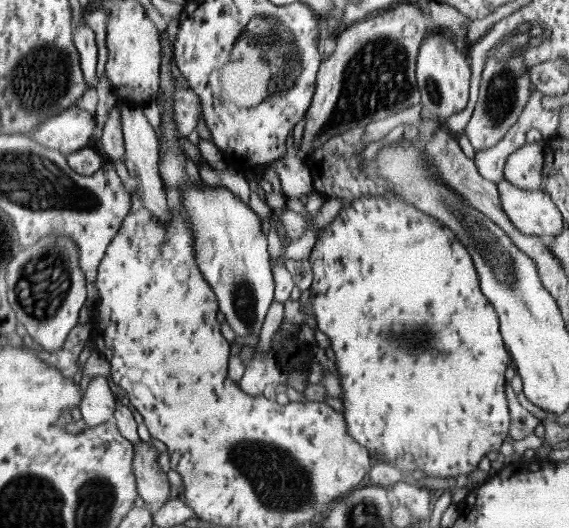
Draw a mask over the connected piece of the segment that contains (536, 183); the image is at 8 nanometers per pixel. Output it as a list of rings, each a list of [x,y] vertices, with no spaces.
[[[543,144],[522,145],[514,151],[504,165],[504,179],[519,189],[535,191],[543,187]]]

